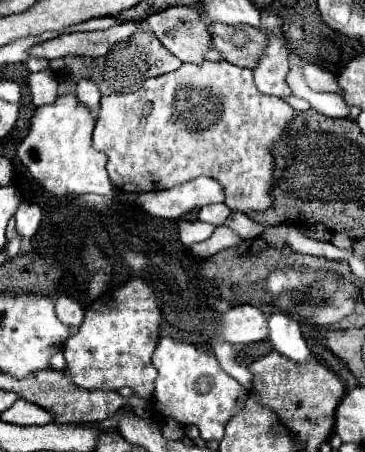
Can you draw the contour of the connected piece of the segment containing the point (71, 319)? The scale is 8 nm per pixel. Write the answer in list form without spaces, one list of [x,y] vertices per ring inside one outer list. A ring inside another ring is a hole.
[[[59,296],[57,302],[55,302],[55,312],[57,312],[57,316],[59,316],[59,320],[63,324],[67,324],[67,326],[73,328],[73,326],[79,326],[81,324],[85,310],[71,296]]]

